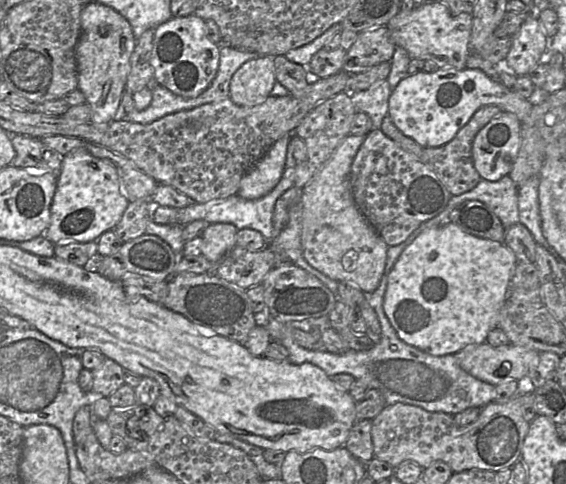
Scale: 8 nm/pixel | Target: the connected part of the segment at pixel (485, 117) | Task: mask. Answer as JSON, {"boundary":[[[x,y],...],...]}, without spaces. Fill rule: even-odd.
{"boundary":[[[494,105],[482,106],[450,142],[438,148],[423,148],[418,145],[414,140],[405,136],[396,128],[388,114],[384,117],[379,130],[403,151],[413,154],[430,169],[441,180],[451,196],[457,196],[472,190],[481,180],[472,160],[472,142],[476,134],[502,112],[500,108]]]}

